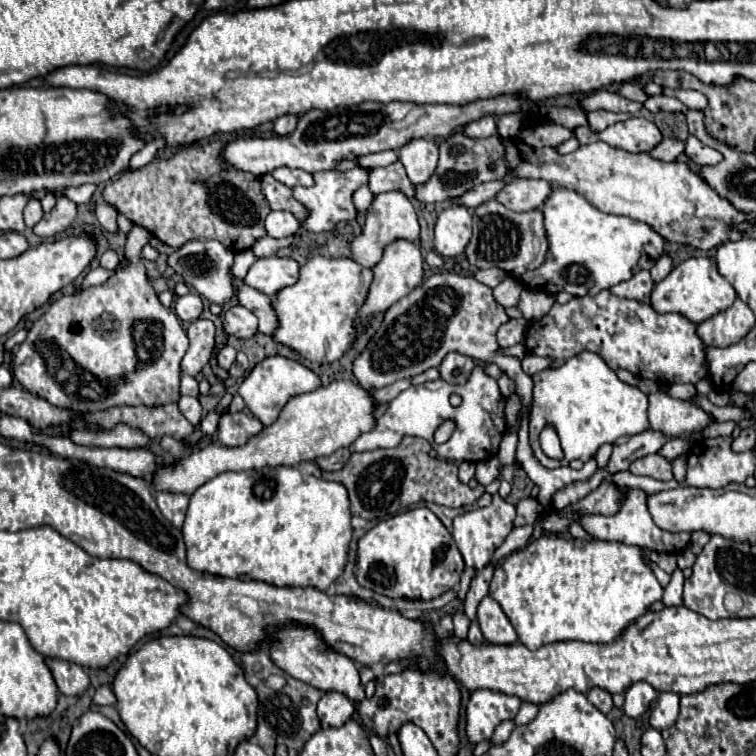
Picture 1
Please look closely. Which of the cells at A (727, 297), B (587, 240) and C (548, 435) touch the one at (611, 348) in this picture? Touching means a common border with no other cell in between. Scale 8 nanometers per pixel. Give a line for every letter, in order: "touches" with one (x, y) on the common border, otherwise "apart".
A: touches (671, 312)
B: touches (592, 295)
C: apart

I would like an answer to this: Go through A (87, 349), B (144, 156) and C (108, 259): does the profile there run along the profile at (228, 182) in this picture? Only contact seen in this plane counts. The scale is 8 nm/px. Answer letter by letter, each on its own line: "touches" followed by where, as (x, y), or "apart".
A: touches (143, 227)
B: touches (143, 165)
C: apart

